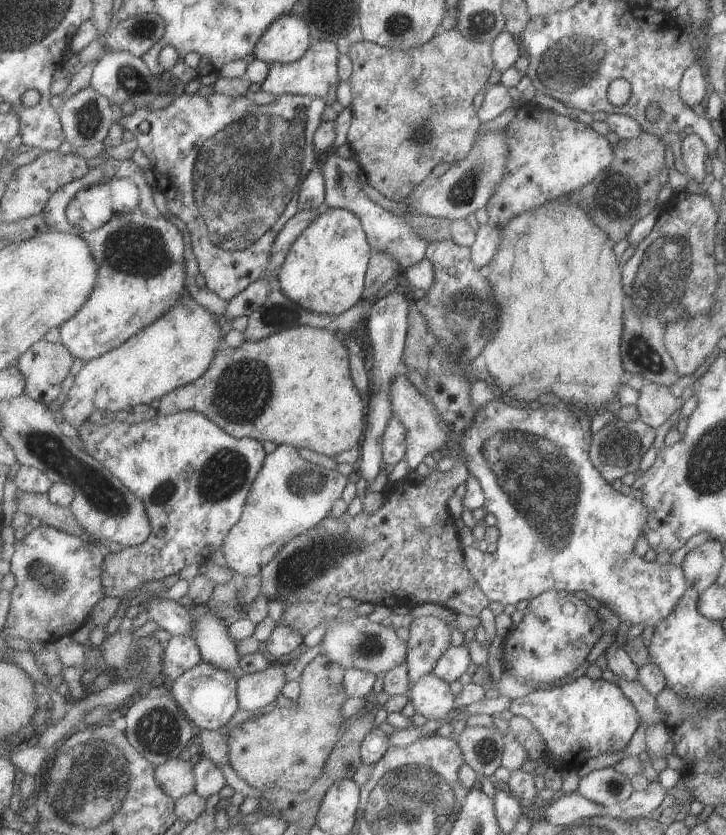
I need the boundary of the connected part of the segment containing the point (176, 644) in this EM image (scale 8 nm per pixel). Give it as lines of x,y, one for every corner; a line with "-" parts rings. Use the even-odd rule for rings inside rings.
172,636
166,645
165,662
161,668
164,681
167,685
174,683
203,662
203,654
194,636

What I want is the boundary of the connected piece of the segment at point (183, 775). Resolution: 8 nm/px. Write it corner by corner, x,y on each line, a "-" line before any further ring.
173,758
155,770
157,783
175,801
195,792
197,778
194,759
187,762
183,758

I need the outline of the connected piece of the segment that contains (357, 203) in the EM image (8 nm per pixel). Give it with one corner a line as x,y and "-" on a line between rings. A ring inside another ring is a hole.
333,150
328,154
328,159
322,171
326,178
327,204
335,209
349,209
359,216
368,234
369,242
375,251
381,251
392,256
396,261
400,262
404,270
421,262
421,259
426,257
430,242
416,234
409,214
391,214
391,212
367,197
367,194
361,188
364,179
363,168
354,158
340,157
336,150
-
343,176
349,178
345,182
345,186
341,186

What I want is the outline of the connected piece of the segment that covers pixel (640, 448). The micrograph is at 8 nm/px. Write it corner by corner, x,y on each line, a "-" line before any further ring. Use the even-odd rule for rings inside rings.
639,419
628,422
617,420
613,426
604,426
595,436
595,442
601,446
601,476
611,482
635,472
653,438
654,428

